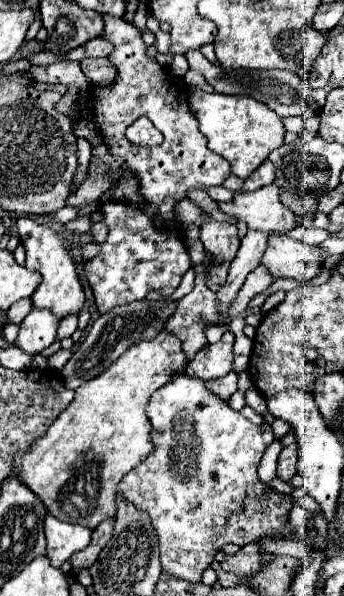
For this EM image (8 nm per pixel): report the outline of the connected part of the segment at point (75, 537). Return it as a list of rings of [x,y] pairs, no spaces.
[[[51,514],[45,518],[45,538],[47,538],[47,556],[55,568],[61,568],[65,560],[71,558],[71,554],[85,548],[85,544],[91,542],[91,530],[59,522]]]

